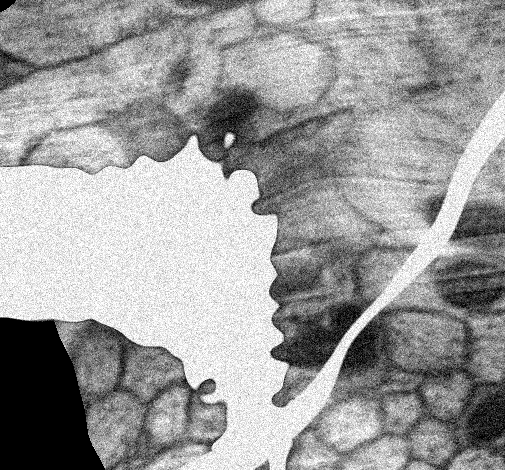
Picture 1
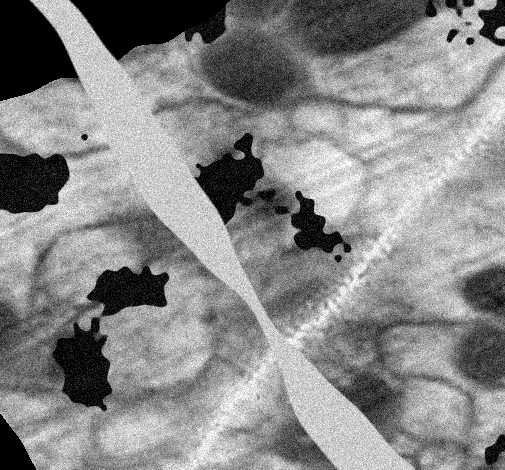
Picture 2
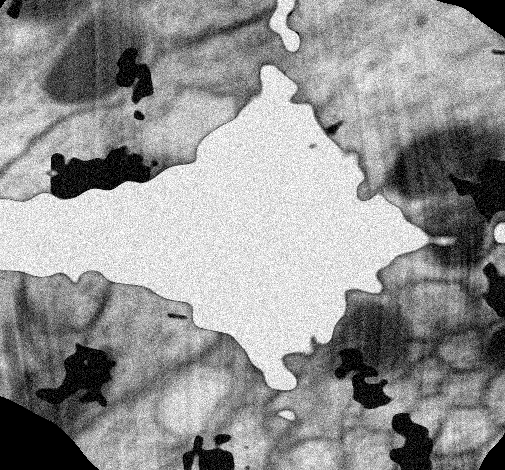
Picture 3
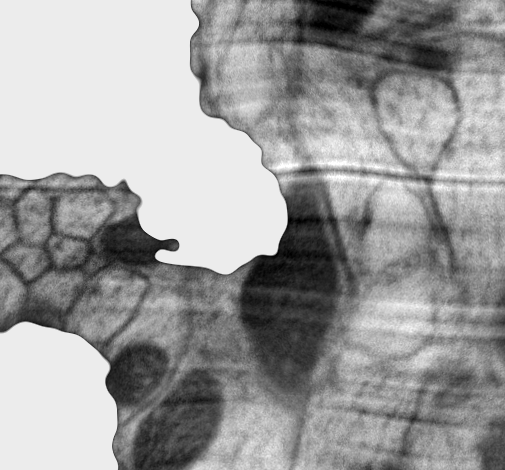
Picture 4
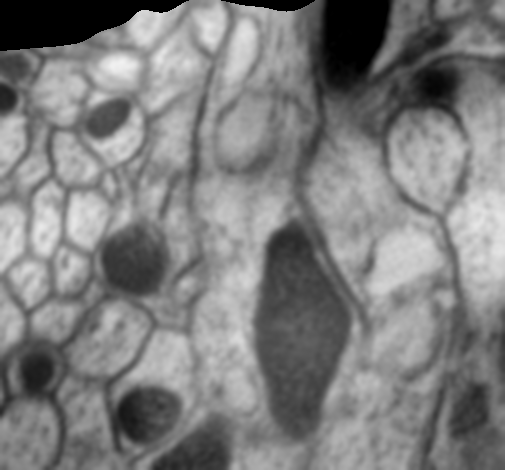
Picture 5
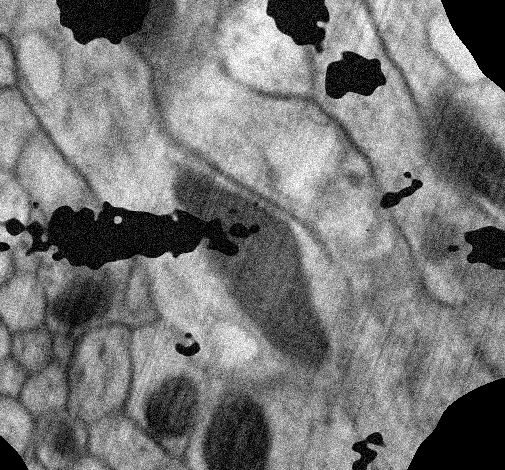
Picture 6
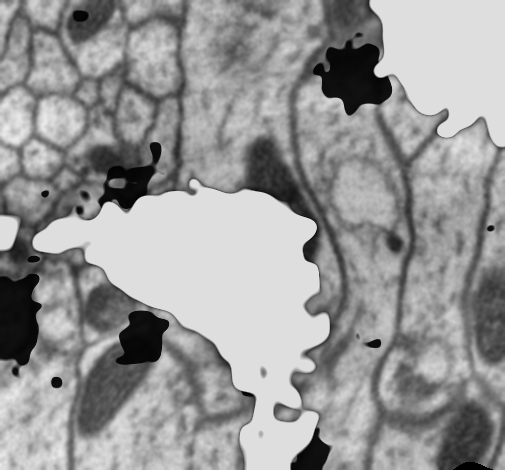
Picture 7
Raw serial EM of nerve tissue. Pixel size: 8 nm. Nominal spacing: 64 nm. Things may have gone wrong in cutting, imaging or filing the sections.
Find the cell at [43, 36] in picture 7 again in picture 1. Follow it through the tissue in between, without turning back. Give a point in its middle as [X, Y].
[309, 469]

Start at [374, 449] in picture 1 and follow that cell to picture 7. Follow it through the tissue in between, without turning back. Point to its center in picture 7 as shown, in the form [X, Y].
[16, 114]

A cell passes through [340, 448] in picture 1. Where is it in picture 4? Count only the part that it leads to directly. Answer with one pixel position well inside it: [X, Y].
[81, 214]

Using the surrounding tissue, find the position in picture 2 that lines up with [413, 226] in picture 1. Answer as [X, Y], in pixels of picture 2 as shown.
[447, 302]

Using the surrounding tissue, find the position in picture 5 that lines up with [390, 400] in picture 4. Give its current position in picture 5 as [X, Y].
[404, 424]

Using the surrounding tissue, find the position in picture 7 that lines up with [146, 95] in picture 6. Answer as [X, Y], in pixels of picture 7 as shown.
[304, 58]

